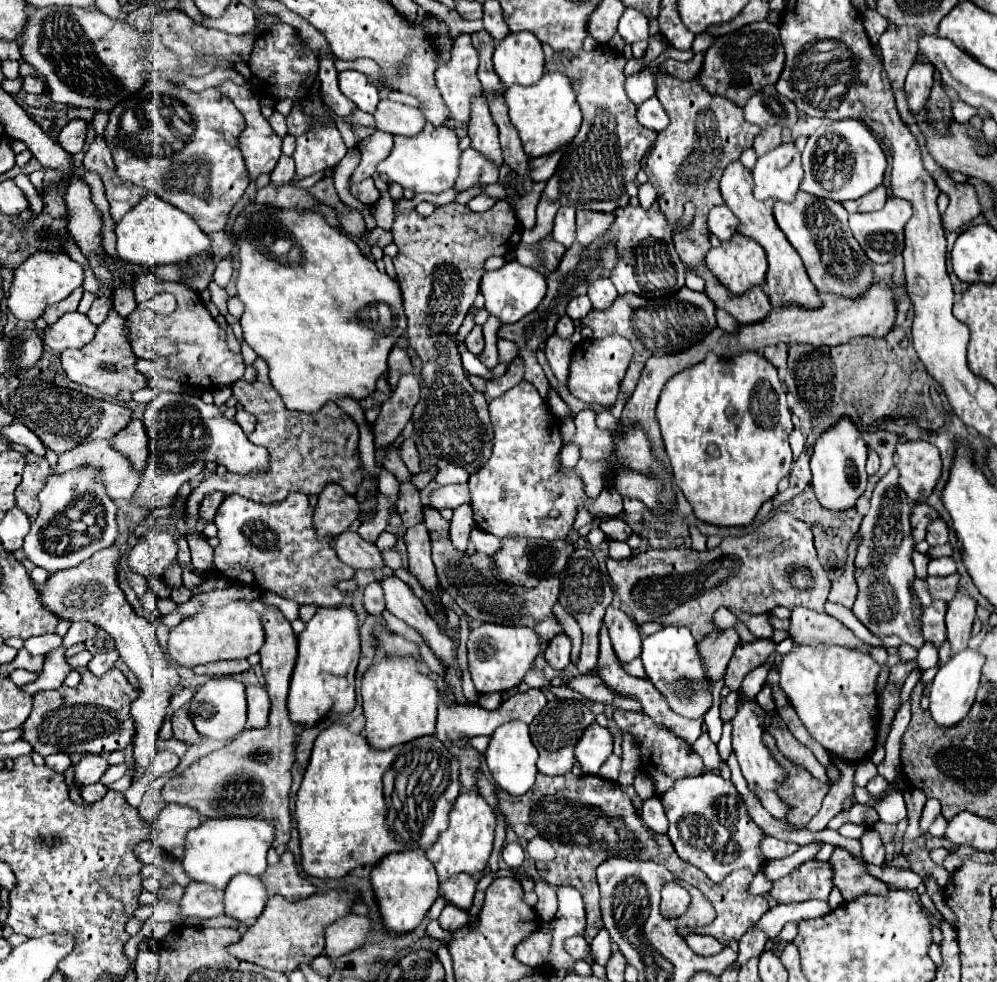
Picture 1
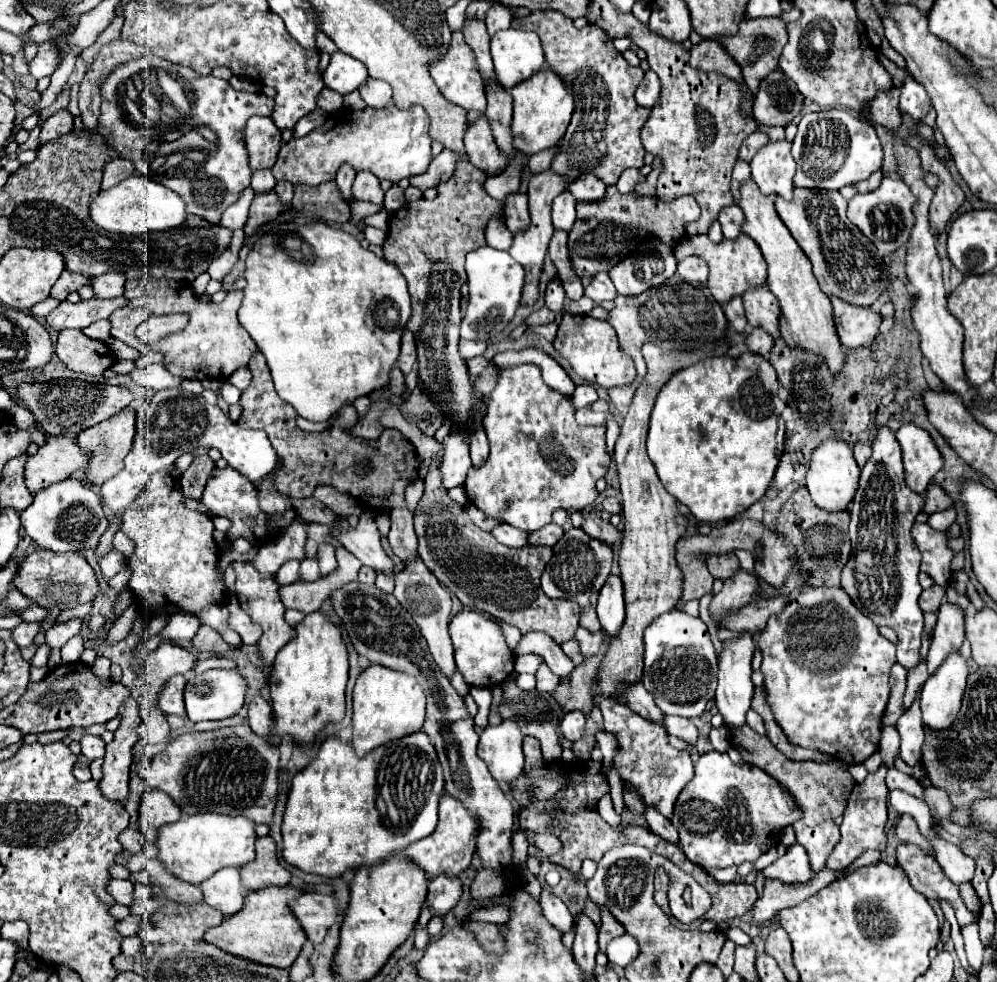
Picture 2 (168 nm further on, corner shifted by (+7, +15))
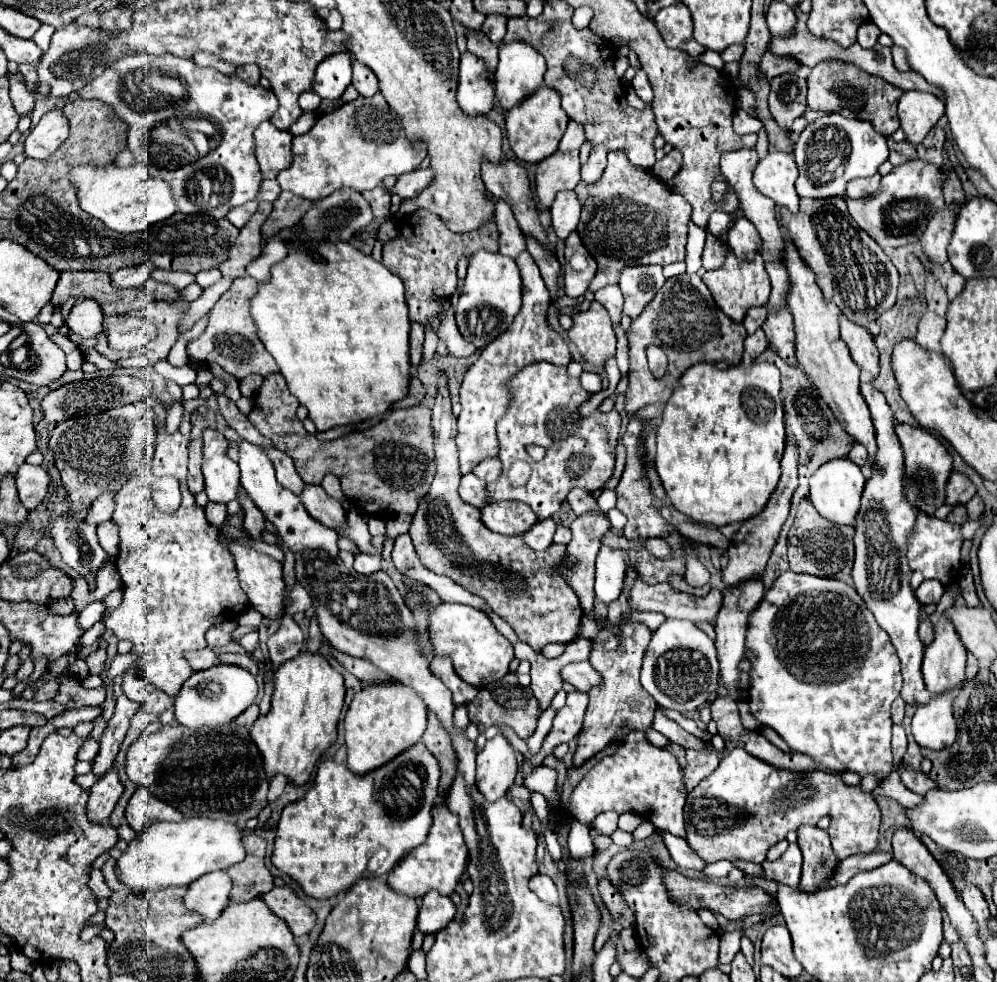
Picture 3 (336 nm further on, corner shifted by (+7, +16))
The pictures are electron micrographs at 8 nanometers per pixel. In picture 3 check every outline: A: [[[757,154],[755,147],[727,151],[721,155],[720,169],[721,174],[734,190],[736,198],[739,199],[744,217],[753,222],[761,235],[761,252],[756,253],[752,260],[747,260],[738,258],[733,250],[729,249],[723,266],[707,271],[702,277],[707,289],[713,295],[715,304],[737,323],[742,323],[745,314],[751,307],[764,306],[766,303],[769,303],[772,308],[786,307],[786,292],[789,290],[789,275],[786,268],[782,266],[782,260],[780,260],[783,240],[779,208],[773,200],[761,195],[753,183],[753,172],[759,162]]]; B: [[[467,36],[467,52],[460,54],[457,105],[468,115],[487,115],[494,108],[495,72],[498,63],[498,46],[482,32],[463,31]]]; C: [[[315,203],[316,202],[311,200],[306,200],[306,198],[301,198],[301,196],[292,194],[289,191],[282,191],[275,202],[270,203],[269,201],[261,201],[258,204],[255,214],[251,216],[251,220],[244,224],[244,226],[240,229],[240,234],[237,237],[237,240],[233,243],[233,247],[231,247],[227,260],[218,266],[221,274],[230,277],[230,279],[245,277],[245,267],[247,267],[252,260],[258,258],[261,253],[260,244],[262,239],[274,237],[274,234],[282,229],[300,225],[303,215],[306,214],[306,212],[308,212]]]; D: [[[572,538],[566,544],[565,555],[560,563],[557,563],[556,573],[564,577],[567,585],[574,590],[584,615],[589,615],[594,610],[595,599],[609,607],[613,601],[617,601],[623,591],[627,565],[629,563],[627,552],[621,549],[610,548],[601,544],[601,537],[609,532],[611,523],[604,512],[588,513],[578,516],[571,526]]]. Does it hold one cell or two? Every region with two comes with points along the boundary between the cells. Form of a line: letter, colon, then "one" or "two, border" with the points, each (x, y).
A: two, border (761, 252), (771, 287), (768, 302)
B: two, border (468, 51), (482, 61), (485, 77), (493, 87)
C: two, border (272, 203), (271, 211), (260, 228), (260, 233), (263, 237)
D: two, border (601, 544), (596, 553), (593, 577), (593, 591), (596, 598)

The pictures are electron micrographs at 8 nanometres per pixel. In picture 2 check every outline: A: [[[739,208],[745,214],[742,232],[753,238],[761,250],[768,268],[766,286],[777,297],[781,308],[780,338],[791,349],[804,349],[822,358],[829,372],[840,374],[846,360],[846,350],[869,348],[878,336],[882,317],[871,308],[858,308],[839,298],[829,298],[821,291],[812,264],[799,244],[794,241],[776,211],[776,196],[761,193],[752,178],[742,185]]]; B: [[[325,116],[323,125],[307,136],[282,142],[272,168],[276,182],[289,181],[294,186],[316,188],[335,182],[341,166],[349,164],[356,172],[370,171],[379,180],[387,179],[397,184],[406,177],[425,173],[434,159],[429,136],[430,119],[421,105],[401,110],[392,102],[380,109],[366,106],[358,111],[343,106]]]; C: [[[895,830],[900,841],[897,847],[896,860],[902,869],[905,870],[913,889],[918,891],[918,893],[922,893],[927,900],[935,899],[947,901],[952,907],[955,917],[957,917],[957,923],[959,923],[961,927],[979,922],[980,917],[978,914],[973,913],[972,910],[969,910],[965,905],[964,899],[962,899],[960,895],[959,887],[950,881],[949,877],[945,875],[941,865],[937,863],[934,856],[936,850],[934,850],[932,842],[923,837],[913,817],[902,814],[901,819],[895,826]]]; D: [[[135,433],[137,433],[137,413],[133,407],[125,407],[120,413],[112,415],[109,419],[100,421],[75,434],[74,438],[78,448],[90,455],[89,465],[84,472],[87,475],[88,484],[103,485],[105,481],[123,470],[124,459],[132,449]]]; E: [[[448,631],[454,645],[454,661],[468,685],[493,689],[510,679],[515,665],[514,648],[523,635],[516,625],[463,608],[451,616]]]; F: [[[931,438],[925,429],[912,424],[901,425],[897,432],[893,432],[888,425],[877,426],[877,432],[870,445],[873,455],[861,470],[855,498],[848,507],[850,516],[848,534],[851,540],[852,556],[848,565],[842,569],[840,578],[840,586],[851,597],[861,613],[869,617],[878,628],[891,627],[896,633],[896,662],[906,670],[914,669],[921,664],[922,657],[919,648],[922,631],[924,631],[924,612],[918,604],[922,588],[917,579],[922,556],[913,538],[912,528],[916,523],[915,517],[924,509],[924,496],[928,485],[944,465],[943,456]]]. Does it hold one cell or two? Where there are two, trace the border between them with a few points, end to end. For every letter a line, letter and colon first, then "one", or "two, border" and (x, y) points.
A: two, border (830, 298), (836, 334), (845, 350)
B: one
C: two, border (900, 843), (914, 843), (933, 854)
D: one
E: two, border (494, 618), (503, 633), (504, 641), (513, 650)
F: two, border (896, 432), (895, 437), (901, 449), (904, 481), (912, 490), (923, 496)

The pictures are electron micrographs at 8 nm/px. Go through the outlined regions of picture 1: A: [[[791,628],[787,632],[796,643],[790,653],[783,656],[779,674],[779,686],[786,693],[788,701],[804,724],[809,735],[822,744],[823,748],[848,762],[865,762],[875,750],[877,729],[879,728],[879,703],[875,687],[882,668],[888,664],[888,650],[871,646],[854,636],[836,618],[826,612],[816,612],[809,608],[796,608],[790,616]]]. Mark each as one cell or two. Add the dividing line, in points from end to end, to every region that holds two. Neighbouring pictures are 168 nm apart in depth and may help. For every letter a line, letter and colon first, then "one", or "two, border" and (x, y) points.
A: two, border (796, 644), (836, 643), (855, 648), (868, 654), (881, 668)

